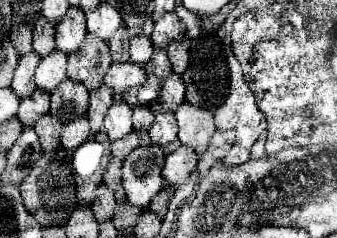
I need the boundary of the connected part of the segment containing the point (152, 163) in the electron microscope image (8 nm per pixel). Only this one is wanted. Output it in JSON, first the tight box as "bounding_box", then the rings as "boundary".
{"bounding_box":[122,143,164,207],"boundary":[[[156,143],[140,145],[130,151],[130,155],[124,159],[124,165],[122,165],[122,187],[130,203],[146,207],[150,199],[162,189],[162,175],[160,175],[162,165],[164,165],[164,149],[158,147]]]}

